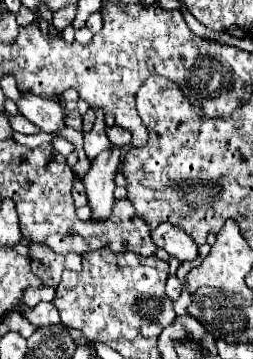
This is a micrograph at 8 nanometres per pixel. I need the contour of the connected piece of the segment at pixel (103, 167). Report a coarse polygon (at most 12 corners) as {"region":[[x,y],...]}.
{"region":[[121,147],[101,153],[83,179],[93,219],[113,209]]}

